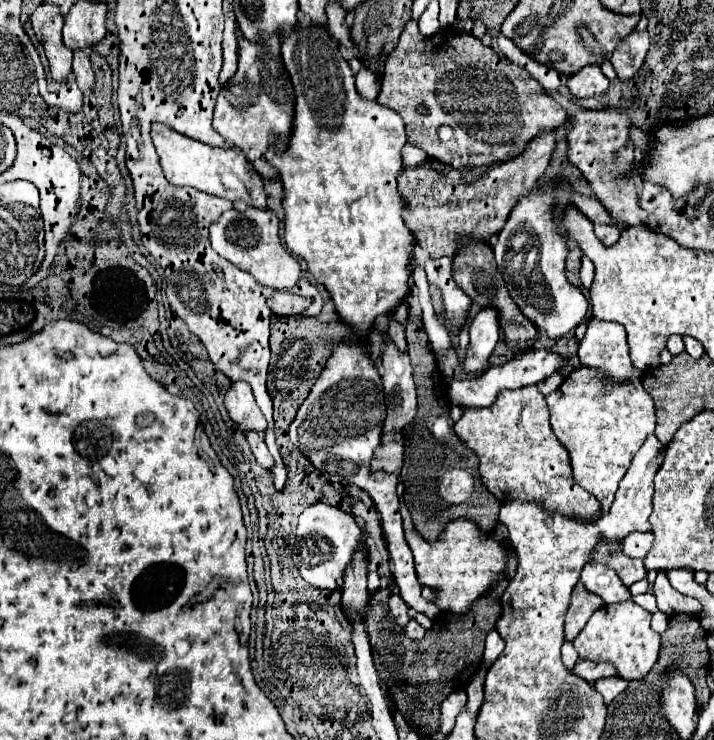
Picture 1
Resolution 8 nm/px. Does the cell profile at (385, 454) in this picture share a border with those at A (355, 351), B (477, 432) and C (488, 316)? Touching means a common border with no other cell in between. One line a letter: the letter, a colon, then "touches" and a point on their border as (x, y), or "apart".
A: touches (378, 470)
B: apart
C: apart

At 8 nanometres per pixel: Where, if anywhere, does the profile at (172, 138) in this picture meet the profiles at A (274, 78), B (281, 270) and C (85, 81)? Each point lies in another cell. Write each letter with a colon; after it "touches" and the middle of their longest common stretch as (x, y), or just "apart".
A: touches (249, 161)
B: touches (255, 207)
C: apart

